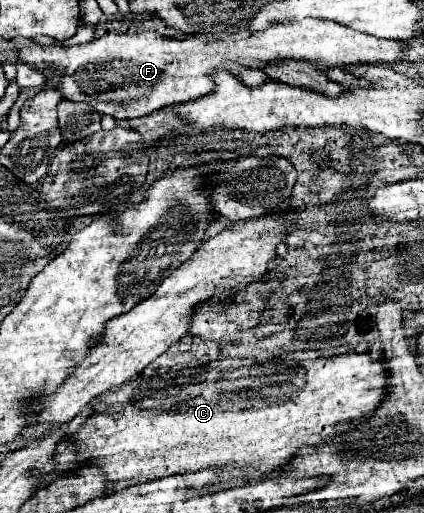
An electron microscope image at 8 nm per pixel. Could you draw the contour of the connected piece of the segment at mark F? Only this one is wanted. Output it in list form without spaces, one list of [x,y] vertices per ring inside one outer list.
[[[306,18],[302,22],[292,22],[292,24],[274,24],[262,32],[236,32],[228,36],[218,36],[215,34],[199,34],[187,39],[166,38],[158,32],[148,32],[140,36],[126,36],[126,34],[114,34],[108,32],[102,38],[96,38],[88,44],[80,46],[40,46],[40,44],[30,44],[24,46],[18,56],[20,62],[26,62],[30,66],[36,66],[40,70],[56,70],[64,72],[62,82],[58,90],[66,100],[74,102],[88,102],[96,112],[100,114],[110,114],[116,120],[124,118],[140,118],[146,116],[154,110],[160,110],[164,106],[174,106],[174,104],[184,104],[192,98],[200,98],[212,90],[212,78],[208,74],[218,68],[226,68],[228,62],[238,62],[242,58],[254,58],[258,62],[266,64],[276,64],[282,60],[304,60],[322,70],[332,82],[344,87],[360,86],[374,87],[372,82],[364,79],[357,79],[348,72],[348,66],[354,64],[396,64],[404,60],[408,52],[408,42],[400,40],[386,40],[386,38],[376,38],[372,34],[364,34],[360,30],[352,30],[350,26],[338,24],[338,22],[328,22],[328,20],[314,20]]]

